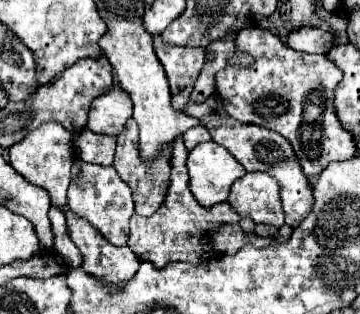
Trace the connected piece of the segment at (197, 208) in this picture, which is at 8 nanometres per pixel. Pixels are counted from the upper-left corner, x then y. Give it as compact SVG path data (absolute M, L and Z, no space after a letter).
M182 136L174 140L172 148L172 174L170 174L170 188L166 194L166 200L162 206L148 218L134 214L130 220L130 248L140 258L146 260L158 268L168 266L170 262L192 262L202 264L210 256L214 256L214 250L208 248L208 232L216 224L236 224L240 222L240 214L234 212L234 208L228 202L220 202L214 208L202 208L190 188L188 188L188 170L186 170L186 156L188 150L184 148Z

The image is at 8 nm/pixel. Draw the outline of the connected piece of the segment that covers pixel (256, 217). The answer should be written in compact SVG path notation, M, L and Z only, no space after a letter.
M248 172L232 184L228 202L242 214L250 216L256 224L284 224L284 212L280 206L278 182L264 172Z

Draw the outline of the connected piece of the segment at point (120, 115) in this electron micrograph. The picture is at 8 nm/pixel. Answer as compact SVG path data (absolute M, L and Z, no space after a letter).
M112 86L106 94L98 96L90 106L88 128L98 134L112 134L118 136L122 132L126 120L132 116L132 104L122 88Z

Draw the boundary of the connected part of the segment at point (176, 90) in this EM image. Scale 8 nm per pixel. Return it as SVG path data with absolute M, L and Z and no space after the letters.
M160 40L156 42L156 56L162 62L170 92L172 92L172 106L182 110L194 90L194 82L198 72L204 66L204 48L182 48L182 46L164 46Z

